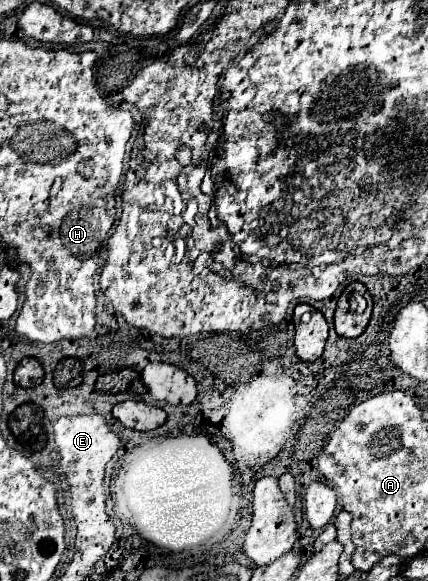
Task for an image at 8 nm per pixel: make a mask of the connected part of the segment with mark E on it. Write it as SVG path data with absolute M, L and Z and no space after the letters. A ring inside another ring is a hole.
M77 415L77 417L61 417L55 423L55 443L61 453L61 471L67 475L69 485L71 485L71 511L77 523L77 529L89 529L85 533L85 539L81 539L77 551L85 551L95 547L97 555L103 555L115 539L115 525L111 517L105 511L105 489L103 489L103 477L105 477L105 465L113 459L113 455L119 451L121 441L119 437L109 429L107 421L97 415ZM89 539L95 539L89 541Z

